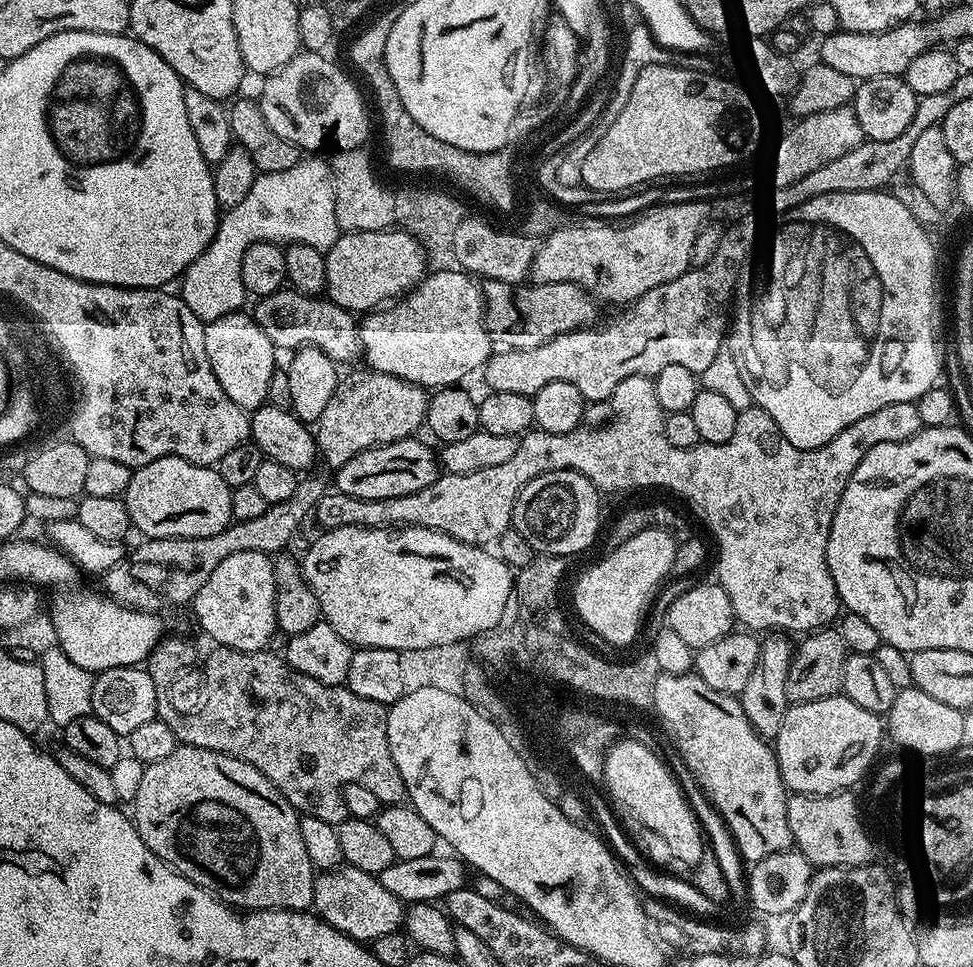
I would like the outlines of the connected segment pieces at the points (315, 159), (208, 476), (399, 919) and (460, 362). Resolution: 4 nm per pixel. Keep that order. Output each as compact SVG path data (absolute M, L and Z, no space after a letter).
M312 154L301 158L297 164L290 166L290 170L278 170L278 174L259 173L254 186L250 186L250 194L246 194L238 206L227 209L221 215L214 238L204 253L194 258L179 281L179 295L202 322L217 320L245 307L242 254L246 254L254 242L281 246L305 244L321 250L334 246L342 230L338 226L332 165L327 159L320 159L324 158Z
M167 456L158 458L149 464L133 471L130 486L126 486L122 497L132 519L135 531L145 532L145 537L153 540L162 538L210 538L210 534L218 534L229 524L233 523L230 510L230 494L233 488L222 482L219 471L206 464L186 462L186 458Z
M347 866L324 870L317 875L312 908L315 915L334 926L334 930L361 942L371 942L382 938L382 934L401 931L406 915L402 901L394 898L373 873Z
M455 267L448 268L445 272L429 271L424 279L416 285L410 292L405 292L403 296L399 297L395 302L389 303L387 306L381 307L379 310L373 310L359 321L360 325L360 351L362 353L362 360L371 371L388 374L394 378L400 378L411 384L418 385L419 388L425 390L439 390L449 386L459 385L460 380L467 378L471 372L479 373L484 365L488 362L488 357L494 351L492 339L488 336L488 331L484 325L484 293L481 285L469 273L463 270L457 270Z

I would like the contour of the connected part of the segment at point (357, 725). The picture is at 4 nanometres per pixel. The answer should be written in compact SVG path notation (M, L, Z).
M219 646L213 647L211 650L213 652L209 654L208 661L203 661L202 664L204 677L206 678L206 702L196 712L192 712L192 720L172 720L172 725L170 725L170 730L174 730L174 734L180 744L189 744L190 746L198 746L202 750L214 750L222 754L230 754L234 758L254 766L262 774L266 774L266 778L270 778L270 782L282 795L288 792L288 788L292 788L292 792L296 792L296 784L304 784L304 788L300 788L300 796L292 796L292 792L288 792L288 795L285 796L286 802L290 802L290 806L294 806L297 813L303 810L304 804L308 804L308 800L320 800L320 796L332 796L332 792L339 792L346 784L366 786L366 790L373 792L379 798L381 805L384 806L405 803L408 795L406 782L402 782L402 774L398 774L398 766L394 766L394 754L390 754L388 733L382 730L381 717L379 720L374 713L359 712L356 708L340 708L340 704L359 705L361 701L358 698L358 694L354 694L347 686L338 684L321 684L317 687L318 683L314 678L308 677L306 674L292 668L283 655L278 654L278 656L275 656L272 650L239 652L233 648L221 648Z

